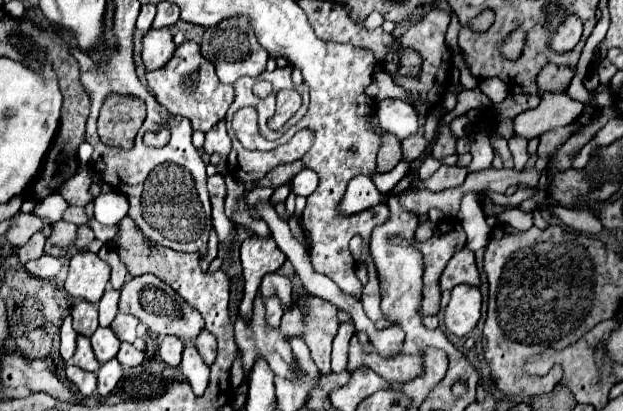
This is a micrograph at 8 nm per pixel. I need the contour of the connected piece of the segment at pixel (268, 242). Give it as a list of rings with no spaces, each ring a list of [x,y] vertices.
[[[247,238],[241,246],[241,262],[243,262],[243,278],[245,278],[245,294],[239,302],[239,314],[245,322],[251,320],[253,300],[259,290],[259,282],[263,280],[263,274],[277,272],[283,262],[285,254],[277,248],[273,238]]]

